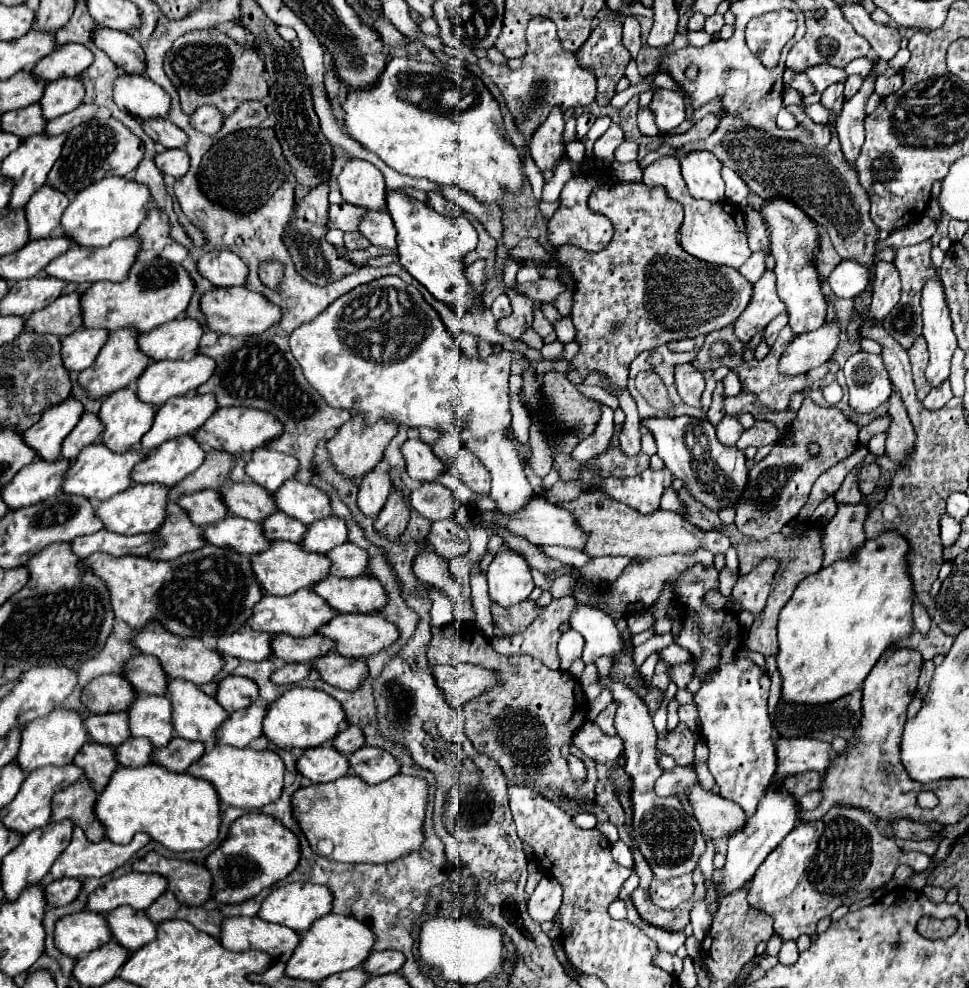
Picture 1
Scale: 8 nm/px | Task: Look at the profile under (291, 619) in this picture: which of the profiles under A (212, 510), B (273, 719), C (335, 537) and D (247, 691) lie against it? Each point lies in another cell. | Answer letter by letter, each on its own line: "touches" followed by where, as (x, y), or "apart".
A: apart
B: apart
C: apart
D: apart

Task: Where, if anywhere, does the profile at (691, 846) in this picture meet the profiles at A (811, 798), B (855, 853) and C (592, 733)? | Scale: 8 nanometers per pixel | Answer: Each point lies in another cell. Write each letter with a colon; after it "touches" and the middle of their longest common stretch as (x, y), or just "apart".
A: apart
B: apart
C: touches (623, 745)

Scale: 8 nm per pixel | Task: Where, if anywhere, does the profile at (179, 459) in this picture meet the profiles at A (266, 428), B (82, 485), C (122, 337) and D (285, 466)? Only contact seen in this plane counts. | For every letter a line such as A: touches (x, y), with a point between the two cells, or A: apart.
A: touches (199, 441)
B: touches (135, 466)
C: apart
D: apart

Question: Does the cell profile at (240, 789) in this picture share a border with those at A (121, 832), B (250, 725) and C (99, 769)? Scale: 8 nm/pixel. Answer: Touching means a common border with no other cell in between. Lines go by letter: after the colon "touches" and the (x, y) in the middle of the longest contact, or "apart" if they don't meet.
A: touches (210, 785)
B: touches (231, 745)
C: apart

